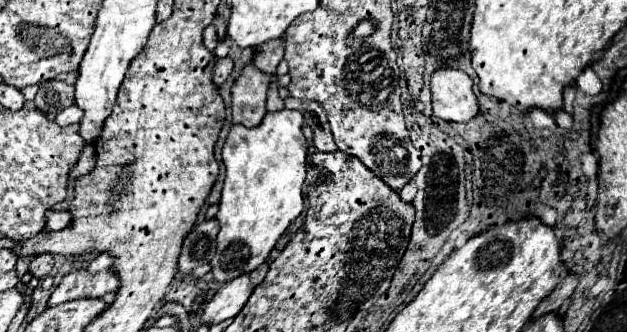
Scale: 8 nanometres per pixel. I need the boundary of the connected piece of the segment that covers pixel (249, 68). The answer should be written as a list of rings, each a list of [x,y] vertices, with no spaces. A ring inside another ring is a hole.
[[[250,61],[232,87],[232,115],[234,123],[242,123],[244,127],[260,125],[266,115],[266,93],[270,85],[270,75],[262,73]]]

